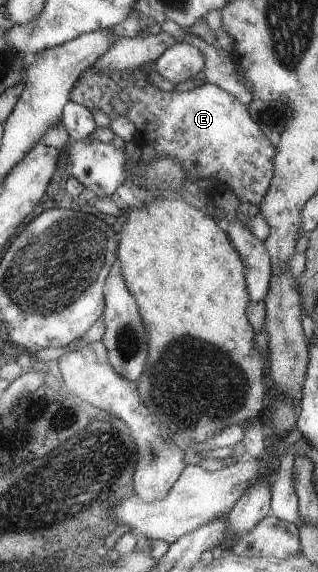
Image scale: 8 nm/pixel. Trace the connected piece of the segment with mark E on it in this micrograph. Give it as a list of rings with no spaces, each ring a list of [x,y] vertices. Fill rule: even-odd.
[[[154,63],[141,70],[102,71],[89,67],[75,81],[68,94],[68,100],[83,105],[92,112],[101,110],[110,119],[124,116],[135,125],[134,141],[137,146],[143,148],[151,144],[155,148],[156,156],[162,155],[175,159],[183,167],[186,178],[195,181],[195,184],[200,180],[209,180],[209,178],[217,180],[218,178],[221,184],[231,188],[241,203],[249,202],[249,204],[259,206],[273,178],[276,148],[251,118],[248,107],[232,94],[211,83],[182,92],[160,90],[149,80],[149,73],[152,70],[154,70]]]

